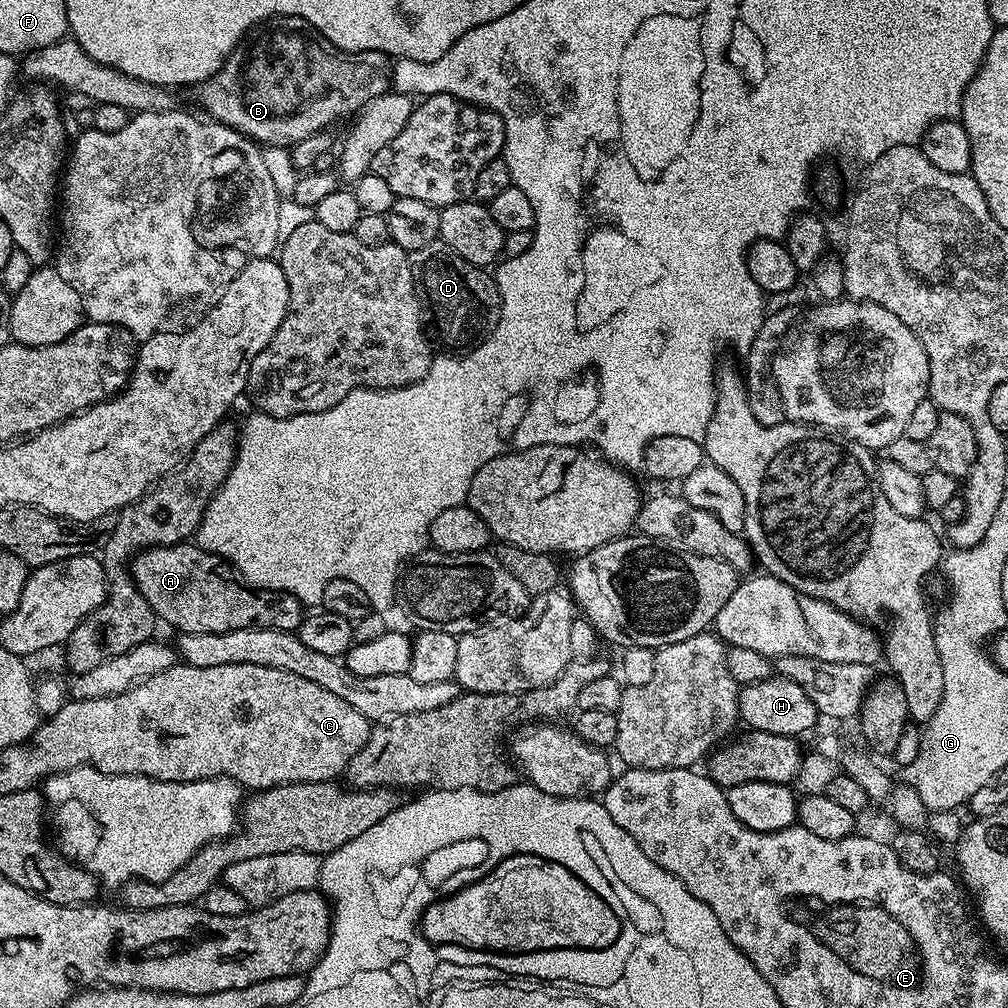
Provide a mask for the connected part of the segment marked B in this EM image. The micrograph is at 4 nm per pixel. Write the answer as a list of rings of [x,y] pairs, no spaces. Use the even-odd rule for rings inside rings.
[[[274,16],[251,29],[226,58],[224,65],[209,80],[204,80],[198,85],[195,89],[196,100],[204,107],[203,115],[211,118],[215,123],[225,124],[227,128],[240,132],[243,136],[248,137],[250,140],[255,140],[261,146],[288,148],[291,145],[302,142],[302,138],[310,138],[319,132],[329,131],[333,127],[331,124],[336,124],[339,120],[346,119],[345,121],[347,121],[349,118],[355,117],[360,109],[366,106],[366,102],[370,102],[370,98],[378,98],[384,92],[389,91],[392,83],[392,66],[393,61],[385,52],[344,52],[338,46],[334,46],[314,26],[310,26],[310,22],[306,22],[297,16]]]

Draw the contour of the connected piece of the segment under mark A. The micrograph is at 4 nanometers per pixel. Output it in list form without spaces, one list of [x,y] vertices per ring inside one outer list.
[[[195,543],[171,544],[146,548],[137,552],[130,561],[132,580],[146,602],[161,621],[164,620],[180,634],[226,634],[230,630],[250,630],[251,628],[269,628],[283,632],[296,632],[306,615],[305,605],[294,594],[272,592],[269,588],[256,588],[234,565],[196,547]]]

